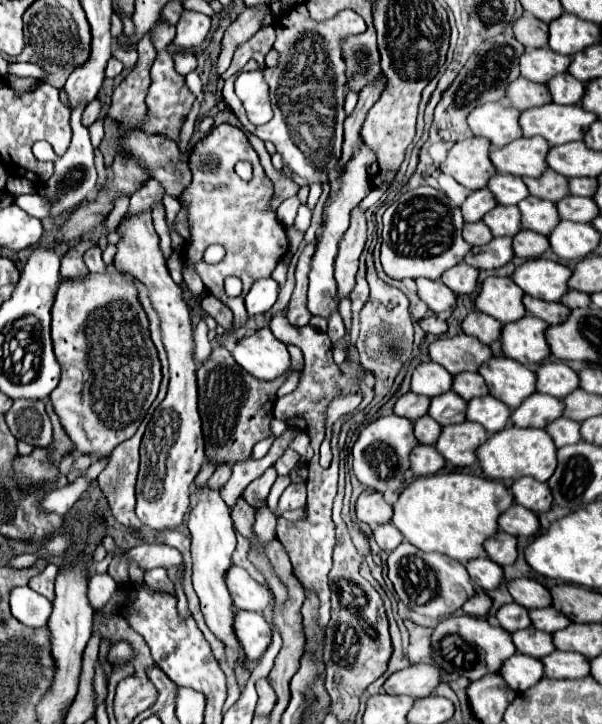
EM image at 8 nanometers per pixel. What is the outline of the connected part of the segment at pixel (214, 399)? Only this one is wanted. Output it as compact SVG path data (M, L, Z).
M216 346L210 358L198 370L198 412L202 418L204 432L204 452L206 460L212 464L238 464L252 456L256 442L268 438L272 408L276 400L276 390L286 382L288 374L264 382L248 372L244 372L224 346Z

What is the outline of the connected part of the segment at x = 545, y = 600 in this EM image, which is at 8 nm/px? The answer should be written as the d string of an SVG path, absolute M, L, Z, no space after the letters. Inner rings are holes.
M518 578L508 582L508 590L520 606L532 610L532 608L548 608L552 604L550 592L536 580L530 578Z

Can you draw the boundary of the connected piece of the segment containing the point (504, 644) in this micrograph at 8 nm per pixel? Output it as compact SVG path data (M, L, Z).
M468 614L464 616L450 616L442 620L436 630L432 632L432 648L434 648L434 664L442 668L444 672L452 674L456 672L458 676L468 678L470 682L490 674L498 672L510 656L516 654L516 646L512 644L512 636L500 628L500 626L490 626L486 618L472 618Z

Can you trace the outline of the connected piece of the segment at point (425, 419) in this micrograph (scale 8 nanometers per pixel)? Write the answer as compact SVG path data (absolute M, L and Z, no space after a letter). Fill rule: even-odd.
M422 416L414 422L414 434L420 444L436 444L440 430L442 430L442 426L430 416Z

